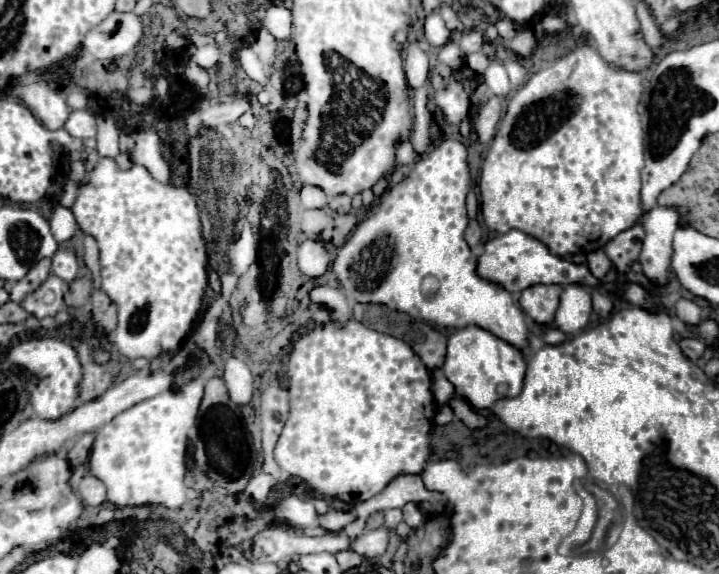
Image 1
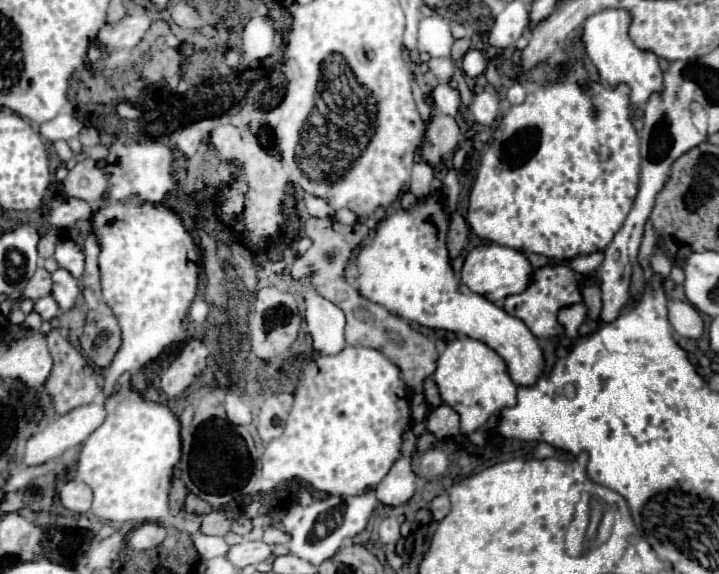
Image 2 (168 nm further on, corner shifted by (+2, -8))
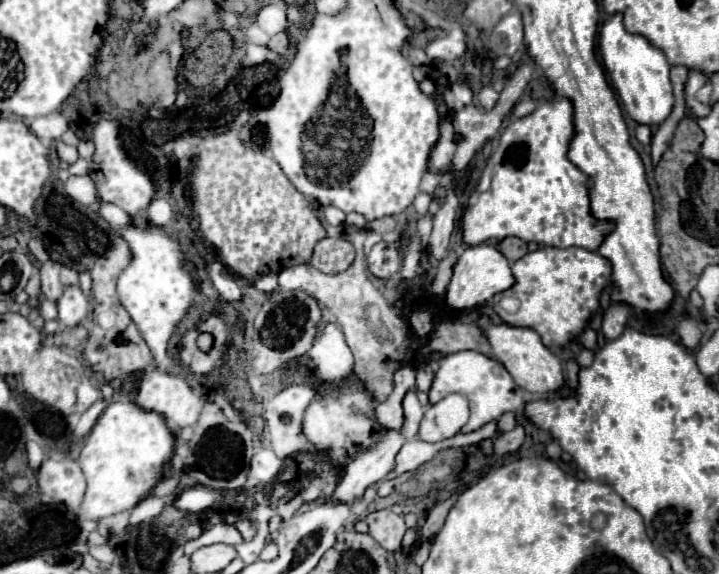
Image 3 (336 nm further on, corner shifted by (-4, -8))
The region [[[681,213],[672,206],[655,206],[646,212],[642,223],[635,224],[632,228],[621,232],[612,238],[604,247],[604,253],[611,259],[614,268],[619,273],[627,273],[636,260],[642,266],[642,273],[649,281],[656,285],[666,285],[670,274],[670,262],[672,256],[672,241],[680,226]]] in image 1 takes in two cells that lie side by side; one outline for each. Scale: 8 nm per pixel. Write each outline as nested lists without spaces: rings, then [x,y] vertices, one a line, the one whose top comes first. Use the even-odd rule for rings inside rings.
[[[655,206],[642,220],[645,238],[638,256],[642,273],[656,285],[666,285],[670,274],[672,241],[681,213],[672,206]]]
[[[640,223],[621,232],[605,245],[604,253],[611,259],[619,273],[627,273],[632,264],[638,260],[644,238],[644,228]]]

